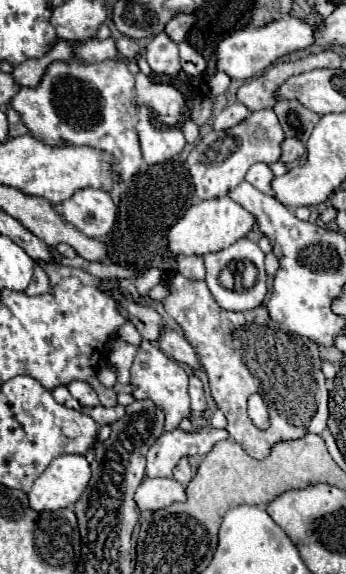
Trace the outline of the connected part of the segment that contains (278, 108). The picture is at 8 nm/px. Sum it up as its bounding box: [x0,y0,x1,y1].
[274,100,320,142]

